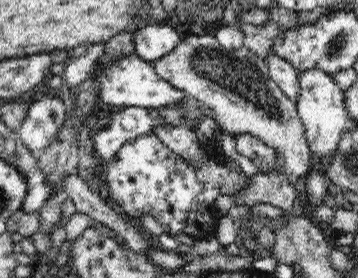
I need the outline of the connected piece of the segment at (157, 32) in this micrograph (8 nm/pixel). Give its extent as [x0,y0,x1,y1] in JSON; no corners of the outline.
[134,22,181,63]

